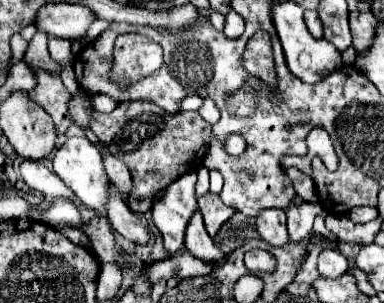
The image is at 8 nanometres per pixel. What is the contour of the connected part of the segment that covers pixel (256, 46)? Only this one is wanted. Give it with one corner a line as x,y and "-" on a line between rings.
258,29
244,53
242,53
242,67
254,75
254,77
260,77
262,83
270,85
272,91
278,89
278,81
276,81
276,73
274,73
274,63
272,63
272,47
270,47
270,35
262,29

